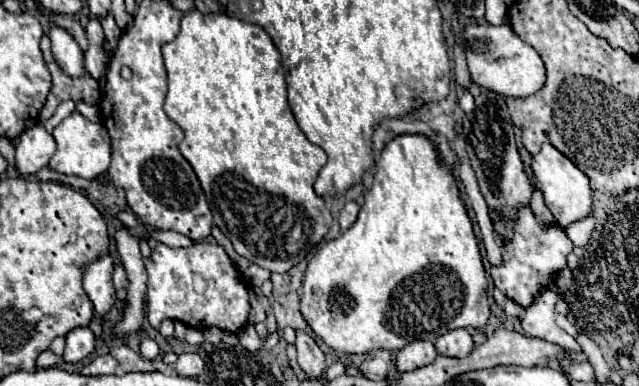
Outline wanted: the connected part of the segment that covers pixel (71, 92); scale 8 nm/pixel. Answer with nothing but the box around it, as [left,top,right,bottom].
[40,35,100,119]

